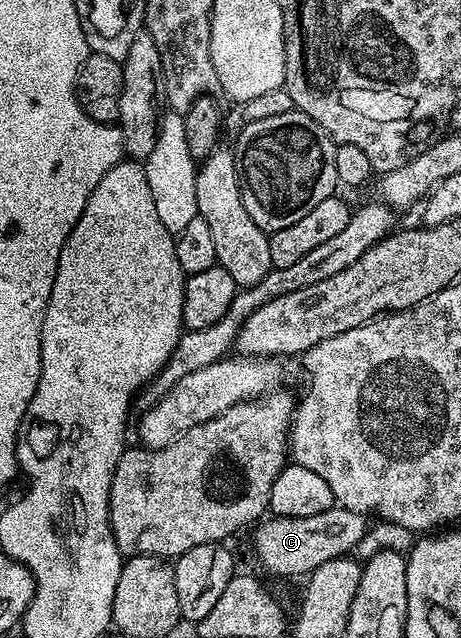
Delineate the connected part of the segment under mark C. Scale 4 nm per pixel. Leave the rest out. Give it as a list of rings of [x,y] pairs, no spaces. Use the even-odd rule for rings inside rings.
[[[341,507],[320,511],[320,515],[271,516],[253,530],[255,531],[254,553],[258,556],[259,563],[268,572],[275,573],[278,577],[300,576],[301,578],[303,575],[316,571],[320,563],[328,563],[337,557],[351,554],[360,539],[364,539],[367,528],[367,514]]]

